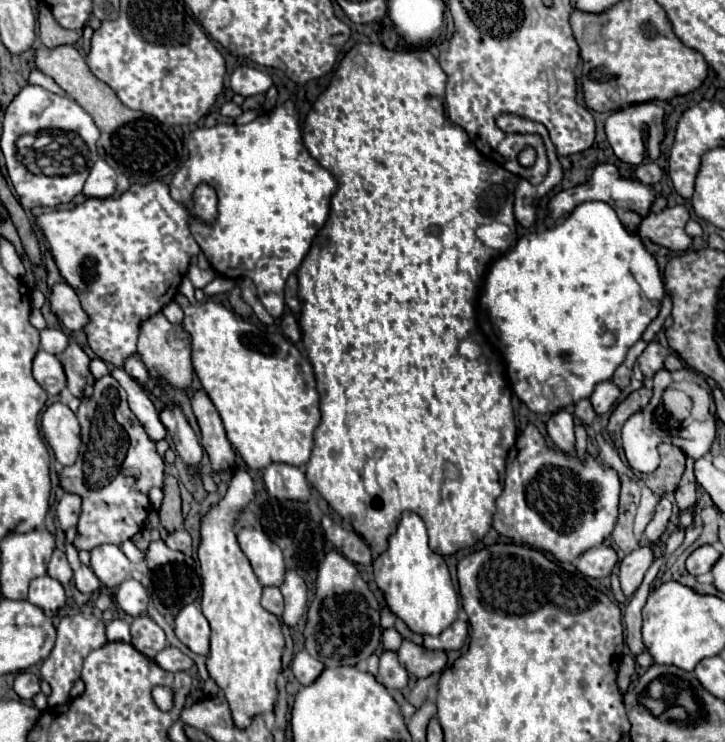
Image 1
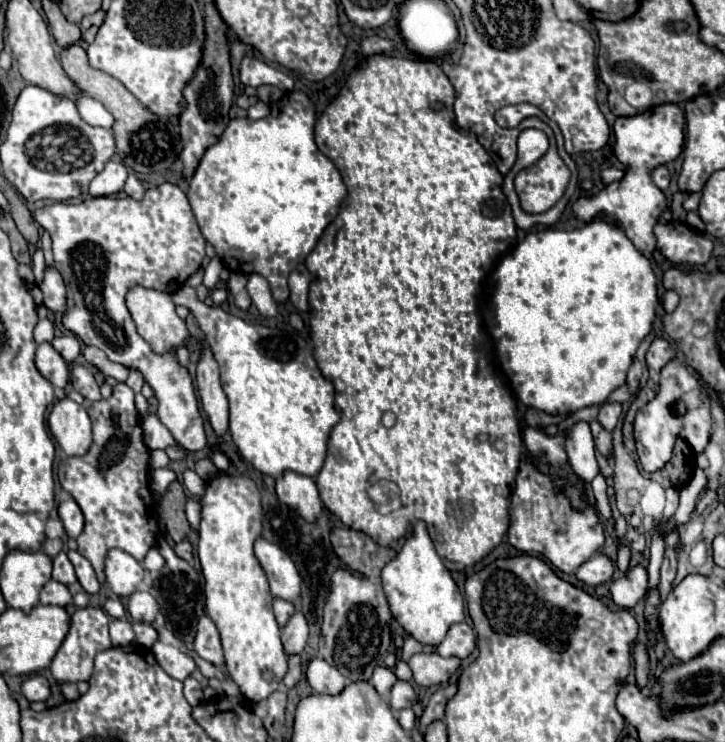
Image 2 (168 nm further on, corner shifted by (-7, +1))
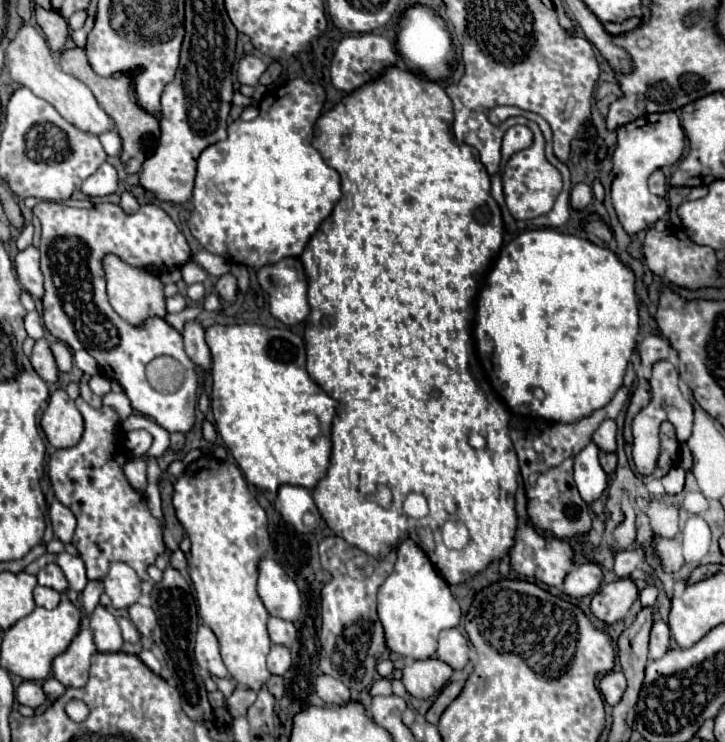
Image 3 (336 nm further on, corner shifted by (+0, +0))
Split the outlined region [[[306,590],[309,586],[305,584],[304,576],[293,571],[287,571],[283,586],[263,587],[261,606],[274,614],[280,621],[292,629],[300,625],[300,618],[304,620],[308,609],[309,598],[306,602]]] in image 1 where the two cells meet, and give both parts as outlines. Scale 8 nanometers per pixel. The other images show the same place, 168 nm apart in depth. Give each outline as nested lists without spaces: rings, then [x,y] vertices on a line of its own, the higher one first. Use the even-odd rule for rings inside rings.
[[[287,571],[284,577],[283,586],[279,586],[284,597],[284,611],[279,619],[281,625],[285,625],[292,629],[294,626],[300,625],[300,618],[304,620],[308,609],[309,598],[306,602],[306,590],[309,586],[305,584],[304,576],[298,575],[293,571]]]
[[[263,587],[261,606],[278,619],[281,618],[285,605],[284,597],[282,597],[282,591],[279,587]]]

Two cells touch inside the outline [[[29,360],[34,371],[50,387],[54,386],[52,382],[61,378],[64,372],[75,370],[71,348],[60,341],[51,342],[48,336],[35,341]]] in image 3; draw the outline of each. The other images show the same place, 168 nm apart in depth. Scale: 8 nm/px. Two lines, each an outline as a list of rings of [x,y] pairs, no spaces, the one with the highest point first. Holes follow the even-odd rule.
[[[48,336],[36,340],[33,346],[33,352],[29,360],[31,360],[34,371],[44,380],[50,387],[54,386],[52,382],[56,382],[58,377],[61,378],[54,355],[50,349],[50,338]]]
[[[52,340],[50,342],[50,349],[52,355],[54,355],[60,375],[64,375],[64,372],[75,370],[73,365],[73,351],[71,351],[69,346],[66,346],[63,342]]]

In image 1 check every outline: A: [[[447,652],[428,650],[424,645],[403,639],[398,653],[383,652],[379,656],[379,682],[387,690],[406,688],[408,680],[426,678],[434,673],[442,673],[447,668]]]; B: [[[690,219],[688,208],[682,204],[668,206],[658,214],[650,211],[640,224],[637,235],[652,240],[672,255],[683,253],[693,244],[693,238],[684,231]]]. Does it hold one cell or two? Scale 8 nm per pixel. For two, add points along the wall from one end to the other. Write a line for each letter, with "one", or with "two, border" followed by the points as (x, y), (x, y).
A: two, border (397, 653), (396, 657), (399, 663), (410, 678)
B: one

